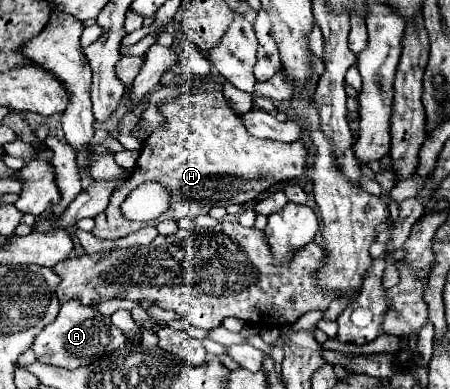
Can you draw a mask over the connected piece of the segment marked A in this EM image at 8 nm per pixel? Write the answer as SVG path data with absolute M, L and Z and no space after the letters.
M70 301L60 307L56 321L38 333L38 339L34 339L32 349L40 363L58 365L64 369L78 369L82 365L94 363L94 359L100 359L116 351L124 343L126 343L124 333L116 325L112 325L110 317L100 315L94 307L84 307L78 301Z

